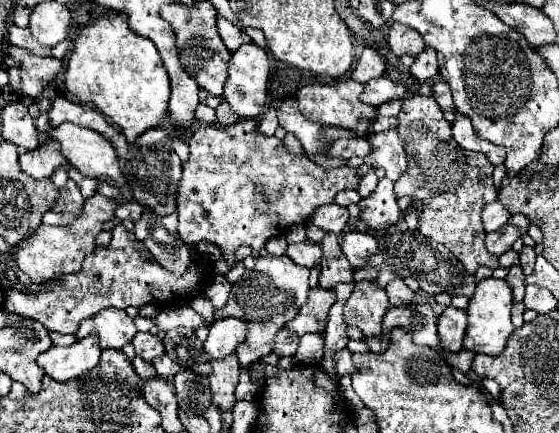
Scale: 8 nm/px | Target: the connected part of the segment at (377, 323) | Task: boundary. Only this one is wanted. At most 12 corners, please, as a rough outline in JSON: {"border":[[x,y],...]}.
{"border":[[359,281],[343,307],[347,325],[381,335],[389,309],[375,281]]}

